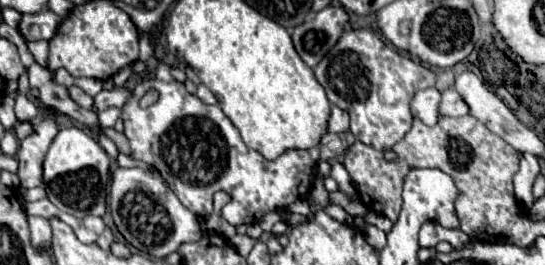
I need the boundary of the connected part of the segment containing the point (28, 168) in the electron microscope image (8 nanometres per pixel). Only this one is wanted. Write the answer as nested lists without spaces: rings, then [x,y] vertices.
[[[53,118],[41,120],[35,124],[35,132],[27,136],[17,150],[17,160],[19,160],[19,180],[21,188],[35,188],[41,186],[43,180],[43,158],[49,150],[49,144],[53,142],[57,134],[57,124]]]

